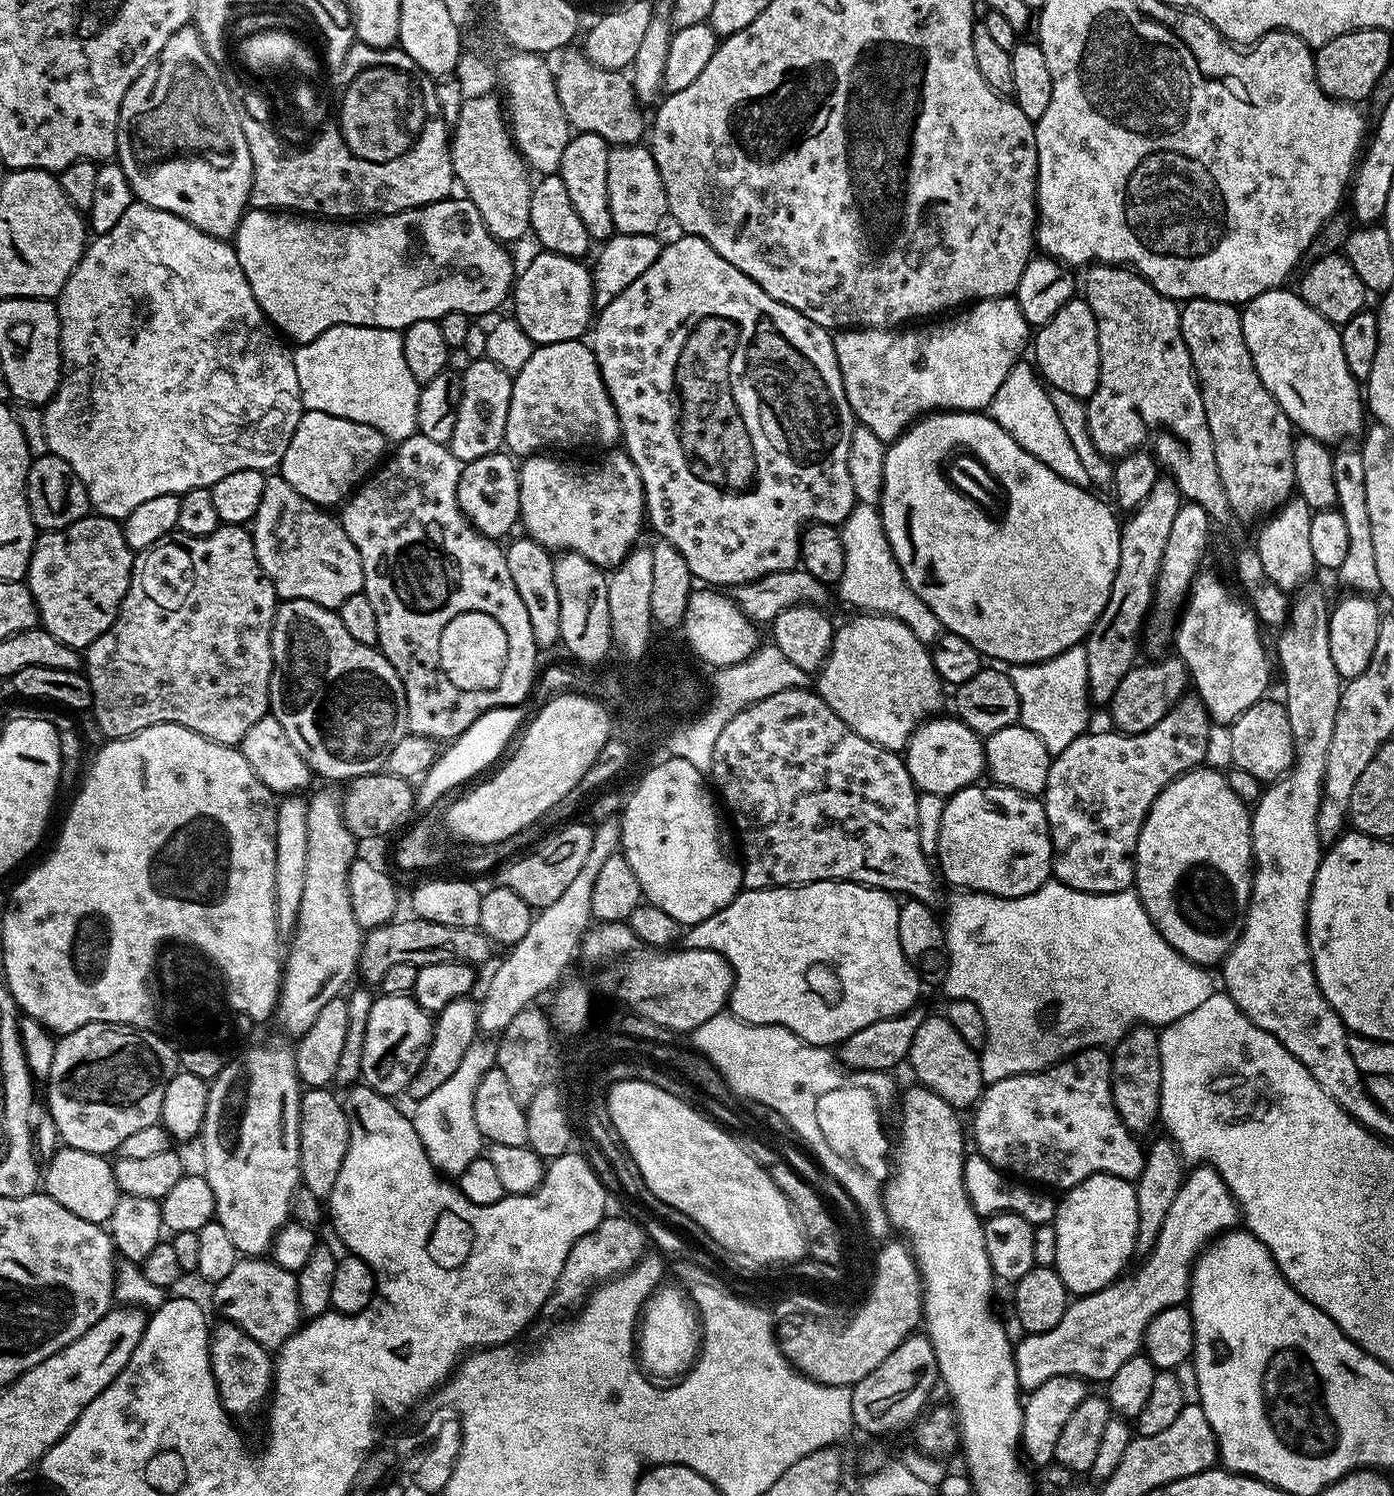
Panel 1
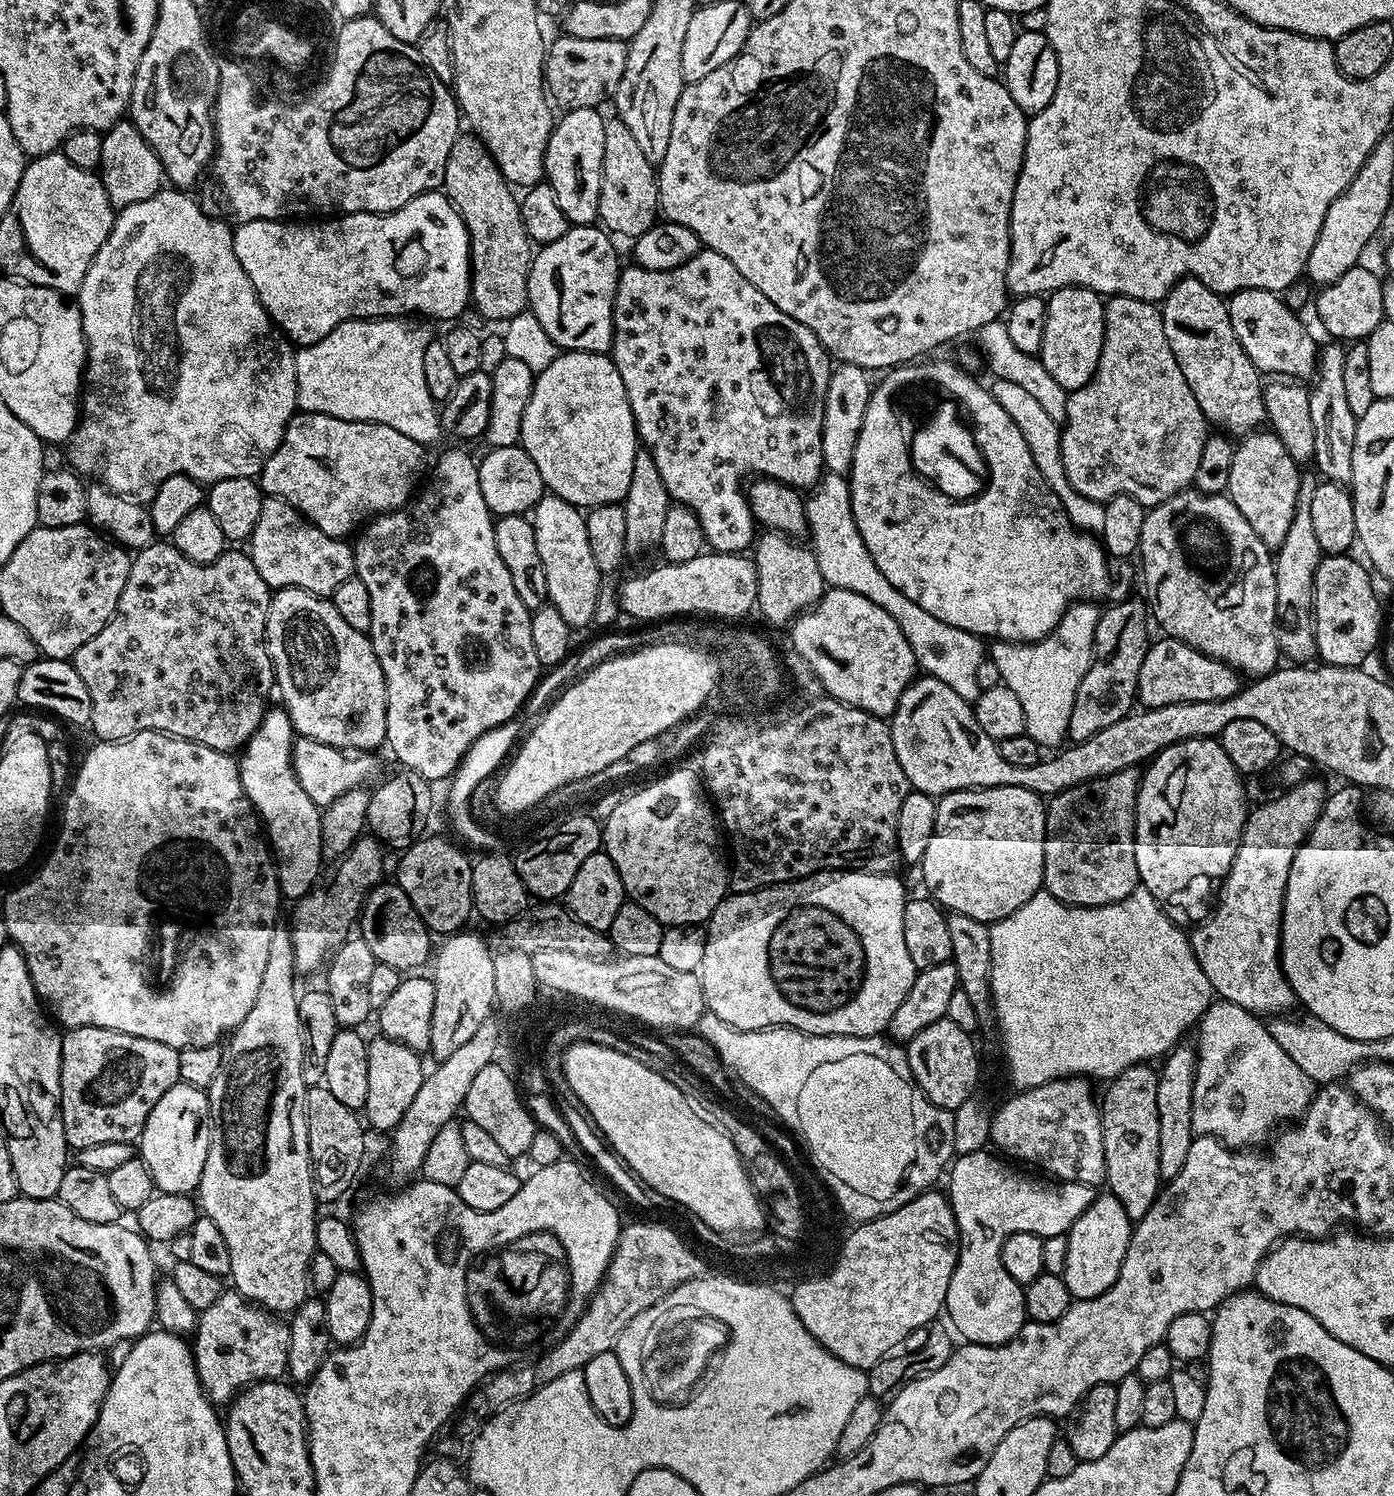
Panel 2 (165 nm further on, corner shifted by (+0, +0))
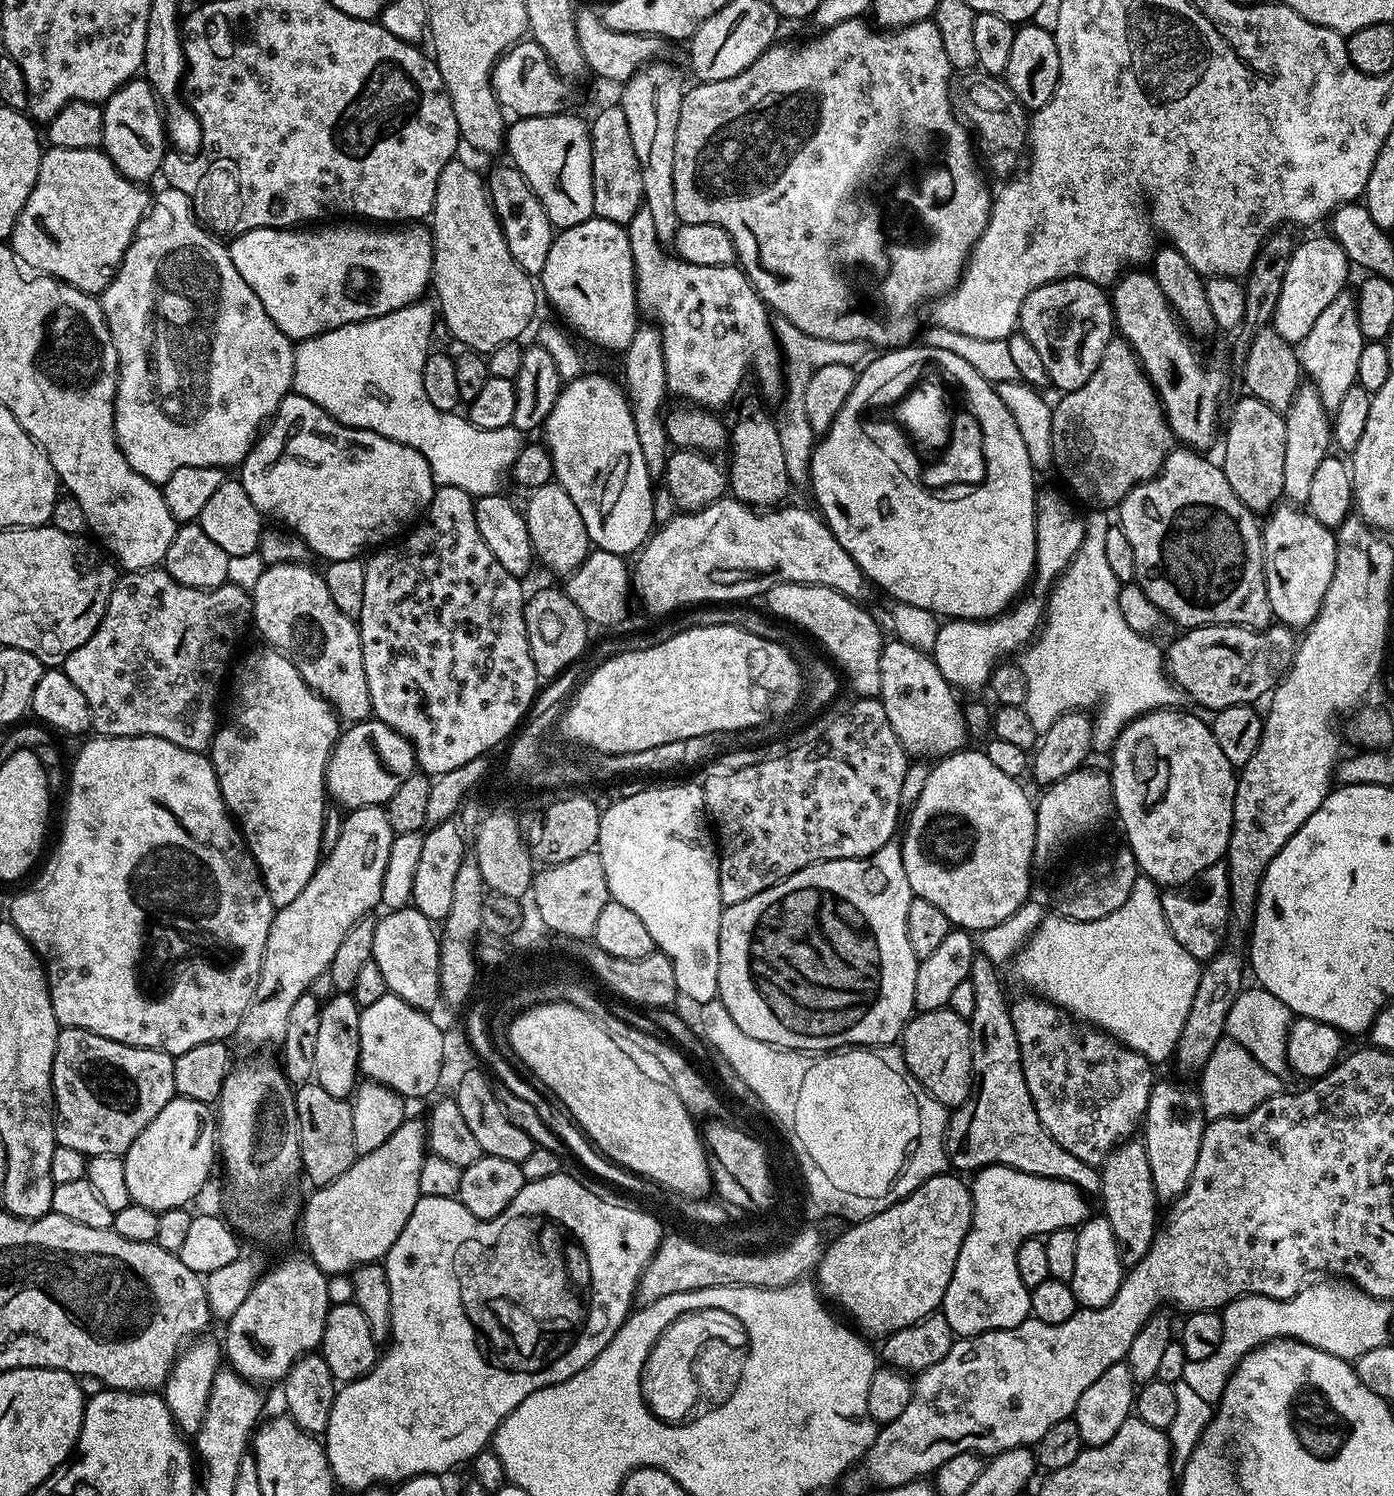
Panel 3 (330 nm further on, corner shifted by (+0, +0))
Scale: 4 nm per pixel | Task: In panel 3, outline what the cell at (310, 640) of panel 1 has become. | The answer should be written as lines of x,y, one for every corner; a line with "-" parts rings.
307,563
302,564
269,564
265,567
261,574
257,585
252,588
250,595
252,598
252,618
254,628
257,628
266,639
269,640
271,647
275,651
281,652
283,656
296,667
298,674
302,674
302,678
314,689
324,701
329,704
337,717
344,722
359,722
369,719
372,716
372,703
370,702
370,686
366,686
366,666
362,666
362,646
360,645
360,630
357,621
352,620
346,614
342,614
342,610
338,610
338,606
334,606
333,600
330,599
330,590
326,590
326,582
323,575
319,571
308,568

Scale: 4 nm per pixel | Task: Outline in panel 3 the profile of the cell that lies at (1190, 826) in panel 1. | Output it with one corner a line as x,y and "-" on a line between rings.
1163,708
1157,712
1148,712
1145,716
1138,717
1134,722
1122,730
1122,734
1116,739
1116,745
1112,747
1110,759
1112,759
1112,768
1110,775
1112,777
1112,802
1115,811
1120,812
1120,820
1124,823
1124,832
1128,835
1126,840
1127,847
1132,849
1136,859
1137,869
1143,875
1161,886
1184,886
1187,880
1192,880
1203,874
1209,866
1225,859
1230,834
1232,833
1232,819
1234,818
1234,794
1236,793
1237,773
1232,764
1226,762
1226,754
1222,754
1218,742
1214,738
1209,721
1199,720
1196,716
1191,716
1191,711
1177,710
1174,708

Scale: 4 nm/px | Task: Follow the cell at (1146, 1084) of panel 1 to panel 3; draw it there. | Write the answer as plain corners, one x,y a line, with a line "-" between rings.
1129,1138
1119,1144
1104,1163
1099,1165
1100,1191
1098,1199
1104,1203
1102,1214
1114,1230
1118,1246
1118,1258
1125,1269
1134,1267
1146,1258
1152,1245
1152,1239
1158,1231
1156,1207
1158,1201
1154,1190
1154,1178
1150,1178
1150,1158
1146,1158
1146,1146
1143,1139

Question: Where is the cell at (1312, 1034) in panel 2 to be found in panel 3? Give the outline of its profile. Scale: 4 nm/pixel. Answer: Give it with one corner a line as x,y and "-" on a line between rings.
1250,986
1240,992
1227,1014
1225,1035
1247,1050
1268,1072
1285,1077
1288,1066
1288,1034
1294,1014
1280,998
1259,986

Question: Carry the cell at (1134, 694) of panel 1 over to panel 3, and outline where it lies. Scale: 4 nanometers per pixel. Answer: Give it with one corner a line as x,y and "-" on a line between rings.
1273,622
1263,630
1243,628
1241,624
1207,624
1201,628
1181,631
1179,634
1181,636
1164,652
1168,679
1185,692
1193,705
1201,704
1204,708
1212,708
1211,710
1239,704
1255,705
1259,696
1267,697
1283,680
1284,673
1292,665
1292,657
1298,643
1293,629
1279,622

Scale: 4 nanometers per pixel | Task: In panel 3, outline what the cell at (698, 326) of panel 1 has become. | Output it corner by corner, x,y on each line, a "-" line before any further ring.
641,206
638,214
634,214
634,218
626,225
628,229
628,237
630,238
630,250
634,258
634,270
636,271
636,306
641,313
644,312
645,317
651,318
656,327
660,330
660,337
662,338
662,358
666,362
666,382
668,383
668,391
674,397
681,396
681,401
687,402
692,406
699,406
709,410
721,410
736,396
736,391
744,384
744,375
751,370
756,375
756,380
760,383
760,388
768,396
779,397
786,387
786,377
784,374
784,361
782,359
782,349
778,343
778,337
774,331
774,320
770,315
770,309
764,303
763,298
756,293
752,283
748,281
748,277
744,275
739,267
732,264
723,264
722,266
698,266
691,264
685,260
677,258
675,255
669,254
667,256
665,245
661,244
654,221
650,210

